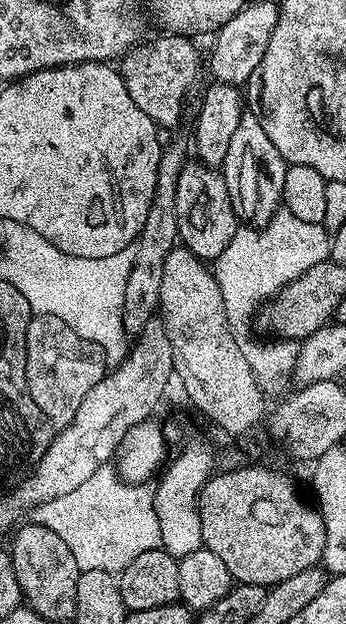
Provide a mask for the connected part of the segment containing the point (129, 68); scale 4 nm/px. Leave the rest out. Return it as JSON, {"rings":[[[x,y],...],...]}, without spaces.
{"rings":[[[160,34],[157,40],[149,39],[132,49],[119,61],[120,77],[130,90],[130,98],[161,129],[172,128],[184,116],[184,99],[192,92],[202,72],[202,56],[193,41],[186,36]]]}

